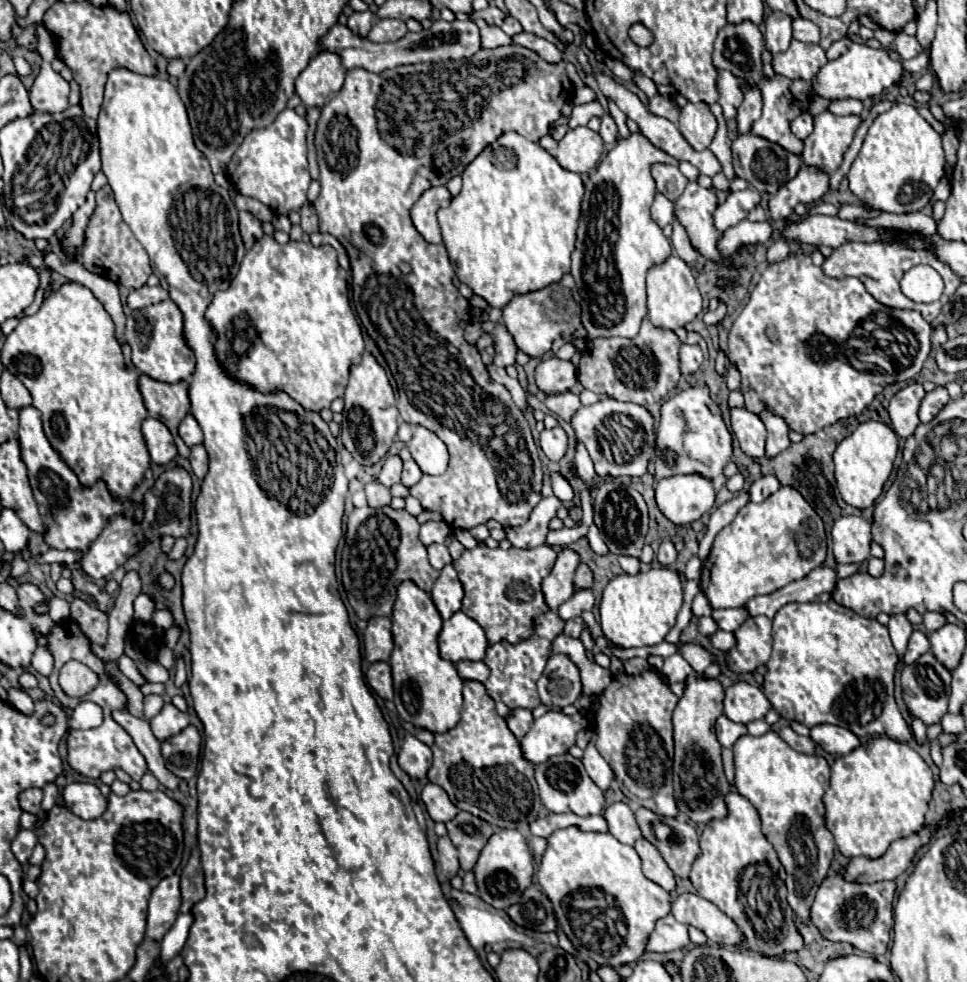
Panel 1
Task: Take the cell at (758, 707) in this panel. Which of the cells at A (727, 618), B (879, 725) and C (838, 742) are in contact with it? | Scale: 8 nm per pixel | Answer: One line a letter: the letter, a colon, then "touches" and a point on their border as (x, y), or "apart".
A: apart
B: touches (766, 695)
C: apart

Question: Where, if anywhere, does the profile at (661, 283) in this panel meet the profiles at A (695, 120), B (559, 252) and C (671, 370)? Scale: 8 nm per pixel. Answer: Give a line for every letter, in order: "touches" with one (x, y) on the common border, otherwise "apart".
A: apart
B: apart
C: touches (658, 326)

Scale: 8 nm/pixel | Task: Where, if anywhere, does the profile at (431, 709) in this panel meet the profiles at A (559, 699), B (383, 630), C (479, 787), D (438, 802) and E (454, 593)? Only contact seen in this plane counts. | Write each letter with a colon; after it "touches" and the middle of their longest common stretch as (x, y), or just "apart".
A: apart
B: touches (392, 639)
C: touches (459, 711)
D: apart
E: touches (435, 606)

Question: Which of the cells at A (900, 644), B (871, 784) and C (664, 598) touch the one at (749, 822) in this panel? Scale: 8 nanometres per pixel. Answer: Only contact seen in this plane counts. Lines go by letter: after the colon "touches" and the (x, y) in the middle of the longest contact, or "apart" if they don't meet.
A: apart
B: apart
C: apart

